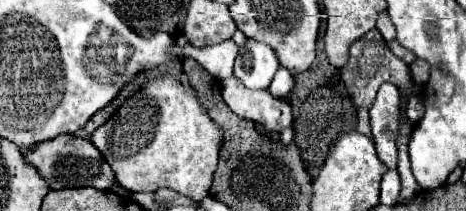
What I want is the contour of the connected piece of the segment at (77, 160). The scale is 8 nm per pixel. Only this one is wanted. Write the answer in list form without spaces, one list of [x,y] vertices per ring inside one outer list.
[[[59,135],[51,141],[39,143],[25,153],[25,159],[37,169],[37,173],[49,183],[49,189],[53,191],[67,189],[67,187],[87,187],[87,185],[105,191],[111,189],[111,185],[115,183],[113,171],[103,159],[103,155],[99,153],[99,149],[91,141],[75,135]]]

